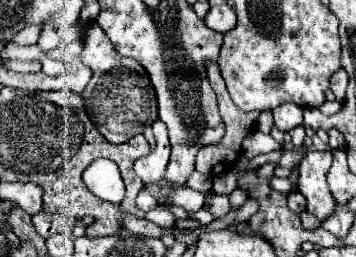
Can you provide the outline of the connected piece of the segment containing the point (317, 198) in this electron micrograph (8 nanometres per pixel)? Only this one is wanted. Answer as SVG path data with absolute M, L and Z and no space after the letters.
M307 152L299 164L299 192L307 200L305 210L319 220L327 220L339 208L325 180L329 166L331 152Z

